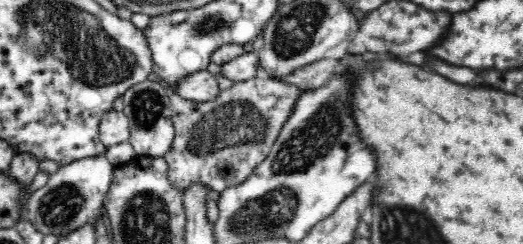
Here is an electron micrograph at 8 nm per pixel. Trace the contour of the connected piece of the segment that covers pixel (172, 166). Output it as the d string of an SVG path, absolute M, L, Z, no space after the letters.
M257 76L254 79L235 82L229 89L220 91L220 95L216 99L202 103L184 99L169 91L175 133L170 151L166 151L163 158L168 162L170 182L178 188L181 195L184 195L188 191L187 187L192 184L202 184L209 191L222 193L227 187L242 183L254 173L256 166L266 159L282 126L289 118L300 92L301 89L294 84L274 80L267 76Z

